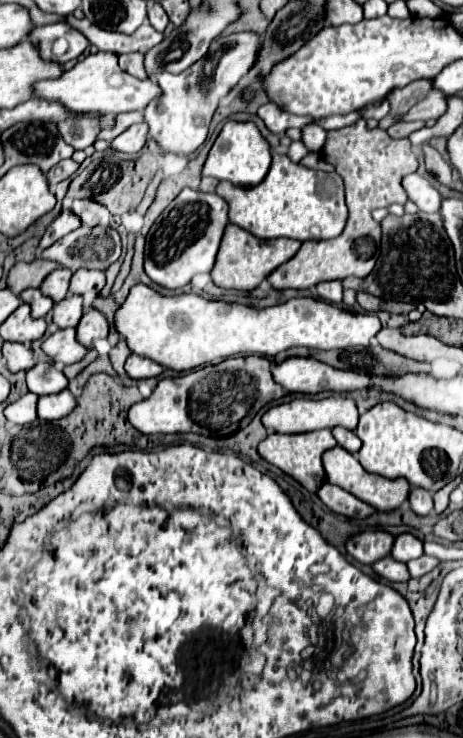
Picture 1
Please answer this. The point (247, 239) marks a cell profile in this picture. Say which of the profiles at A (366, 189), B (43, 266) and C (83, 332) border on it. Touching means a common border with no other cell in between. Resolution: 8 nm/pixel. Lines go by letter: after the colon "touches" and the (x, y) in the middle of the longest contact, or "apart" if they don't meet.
A: touches (284, 263)
B: apart
C: apart

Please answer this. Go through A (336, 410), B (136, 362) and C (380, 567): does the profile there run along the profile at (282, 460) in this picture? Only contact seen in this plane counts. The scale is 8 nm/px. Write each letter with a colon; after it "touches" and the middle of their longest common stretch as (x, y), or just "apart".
A: touches (299, 433)
B: apart
C: apart

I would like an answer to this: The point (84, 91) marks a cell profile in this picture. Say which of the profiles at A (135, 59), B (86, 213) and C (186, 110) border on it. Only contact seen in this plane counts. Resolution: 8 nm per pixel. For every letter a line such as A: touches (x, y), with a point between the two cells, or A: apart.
A: touches (130, 73)
B: apart
C: touches (158, 93)

